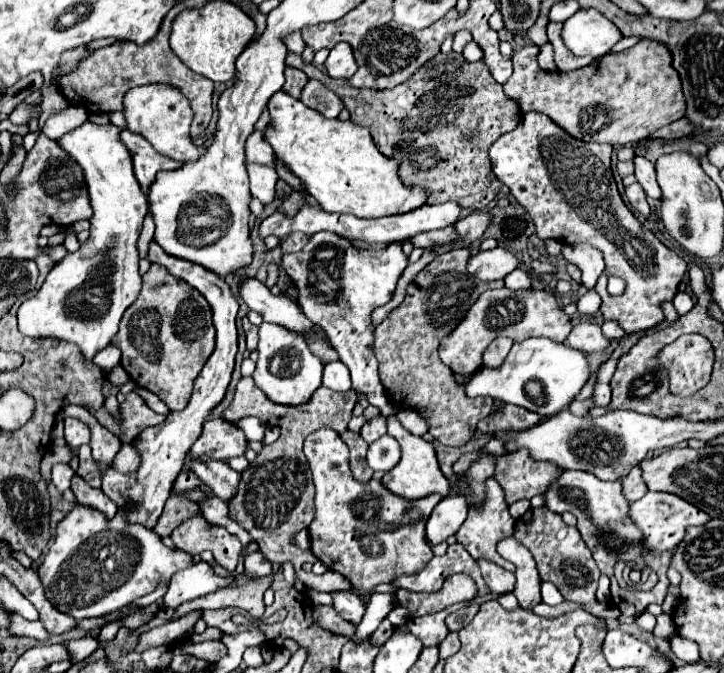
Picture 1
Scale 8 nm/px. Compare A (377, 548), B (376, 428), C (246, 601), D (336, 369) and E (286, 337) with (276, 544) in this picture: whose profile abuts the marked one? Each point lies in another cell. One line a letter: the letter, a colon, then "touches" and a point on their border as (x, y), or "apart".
A: touches (348, 452)
B: touches (362, 438)
C: apart
D: touches (335, 390)
E: touches (278, 402)

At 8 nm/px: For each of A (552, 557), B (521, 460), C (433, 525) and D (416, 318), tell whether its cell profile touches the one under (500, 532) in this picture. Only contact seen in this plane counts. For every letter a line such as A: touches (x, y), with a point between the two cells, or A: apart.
A: touches (514, 527)
B: touches (502, 490)
C: touches (464, 520)
D: apart

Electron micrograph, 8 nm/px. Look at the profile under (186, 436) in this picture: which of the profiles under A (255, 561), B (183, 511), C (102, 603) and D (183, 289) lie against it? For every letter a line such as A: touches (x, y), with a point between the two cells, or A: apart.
A: apart
B: touches (161, 511)
C: touches (137, 522)
D: touches (212, 323)

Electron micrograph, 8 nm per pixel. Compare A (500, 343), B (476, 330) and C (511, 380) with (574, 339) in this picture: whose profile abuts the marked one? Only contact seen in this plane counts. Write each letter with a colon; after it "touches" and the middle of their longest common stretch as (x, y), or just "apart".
A: apart
B: touches (569, 333)
C: touches (574, 348)

